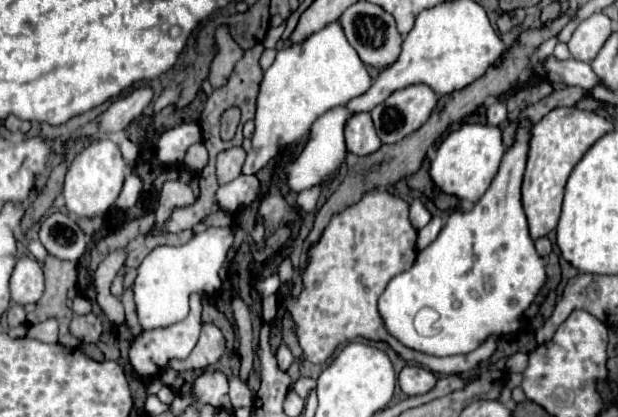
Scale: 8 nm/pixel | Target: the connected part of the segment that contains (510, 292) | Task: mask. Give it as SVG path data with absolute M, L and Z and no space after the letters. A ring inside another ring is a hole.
M521 119L515 131L515 139L511 147L507 147L501 167L491 181L489 189L483 197L475 203L471 211L453 211L443 225L439 237L417 253L417 259L411 269L393 277L379 297L379 313L385 321L387 331L399 339L403 345L423 351L427 355L459 355L471 353L477 349L487 337L515 333L521 327L523 311L533 303L539 289L545 285L545 259L535 251L535 243L529 235L527 217L521 207L521 179L525 173L527 153L529 153L529 139L531 139L531 121ZM431 307L441 315L441 327L431 337L423 337L415 331L413 319L419 309Z

